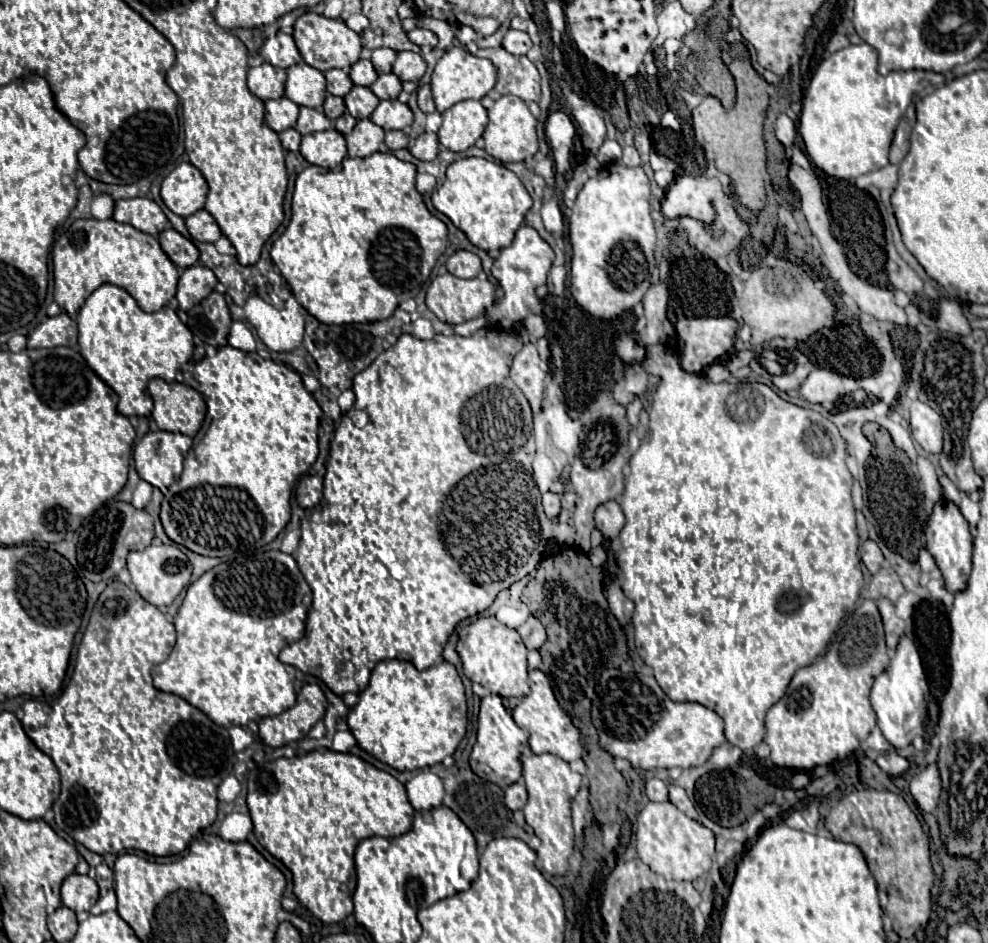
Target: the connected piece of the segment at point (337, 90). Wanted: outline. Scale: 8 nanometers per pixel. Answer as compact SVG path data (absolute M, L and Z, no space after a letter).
M336 68L334 70L326 70L324 76L326 76L326 90L332 96L346 96L354 86L350 76L344 70L336 70Z

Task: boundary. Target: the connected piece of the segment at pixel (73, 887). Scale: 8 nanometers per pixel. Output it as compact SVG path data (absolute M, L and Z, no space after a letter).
M70 874L62 882L62 902L76 914L88 914L98 900L98 884L90 876Z

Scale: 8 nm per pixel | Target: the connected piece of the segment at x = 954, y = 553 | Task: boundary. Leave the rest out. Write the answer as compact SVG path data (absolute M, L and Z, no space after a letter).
M936 502L934 510L926 522L926 548L934 556L944 580L946 588L956 594L966 586L972 568L972 534L968 530L968 522L962 516L960 508L954 502Z

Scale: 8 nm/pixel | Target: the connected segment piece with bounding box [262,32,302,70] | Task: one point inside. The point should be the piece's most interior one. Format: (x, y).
(288, 55)

